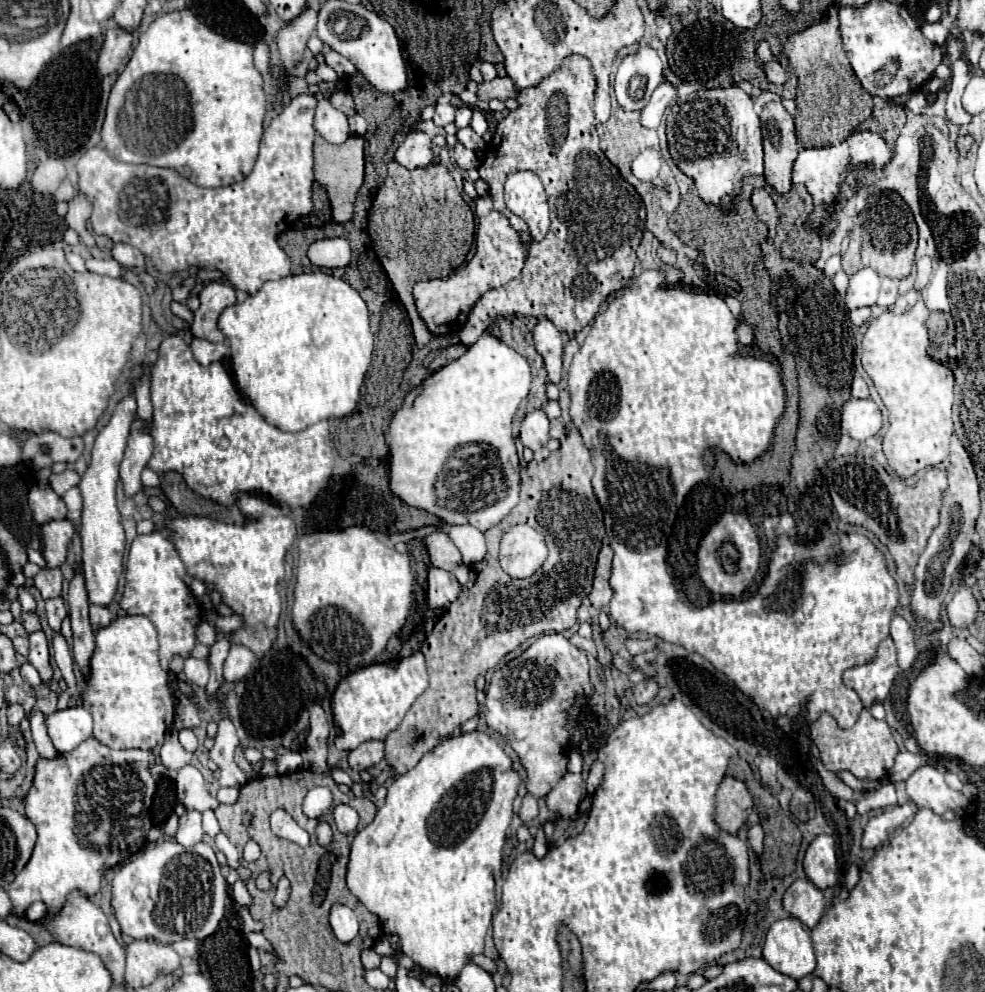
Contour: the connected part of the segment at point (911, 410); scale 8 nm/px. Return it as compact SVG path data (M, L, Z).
M922 300L904 314L884 312L870 320L862 342L862 366L890 414L890 426L884 434L884 454L900 478L910 478L922 468L944 462L950 454L950 436L954 432L954 376L950 368L928 356L930 336L924 324L926 318L928 308Z

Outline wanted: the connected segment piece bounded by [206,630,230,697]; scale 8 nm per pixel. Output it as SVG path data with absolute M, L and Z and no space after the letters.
M218 630L218 640L216 644L210 648L210 678L208 686L206 686L206 693L210 697L214 697L224 682L223 666L224 660L228 656L228 640L226 636Z

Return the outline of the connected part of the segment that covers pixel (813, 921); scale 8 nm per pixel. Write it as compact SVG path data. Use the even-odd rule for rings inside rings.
M796 880L784 894L784 908L808 928L814 928L824 912L824 896L810 880Z

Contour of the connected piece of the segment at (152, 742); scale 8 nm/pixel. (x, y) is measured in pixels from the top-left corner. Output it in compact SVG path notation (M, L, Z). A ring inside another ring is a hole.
M120 616L96 632L96 648L82 692L82 706L94 718L94 738L110 748L156 748L174 718L174 690L160 666L158 640L144 616Z

